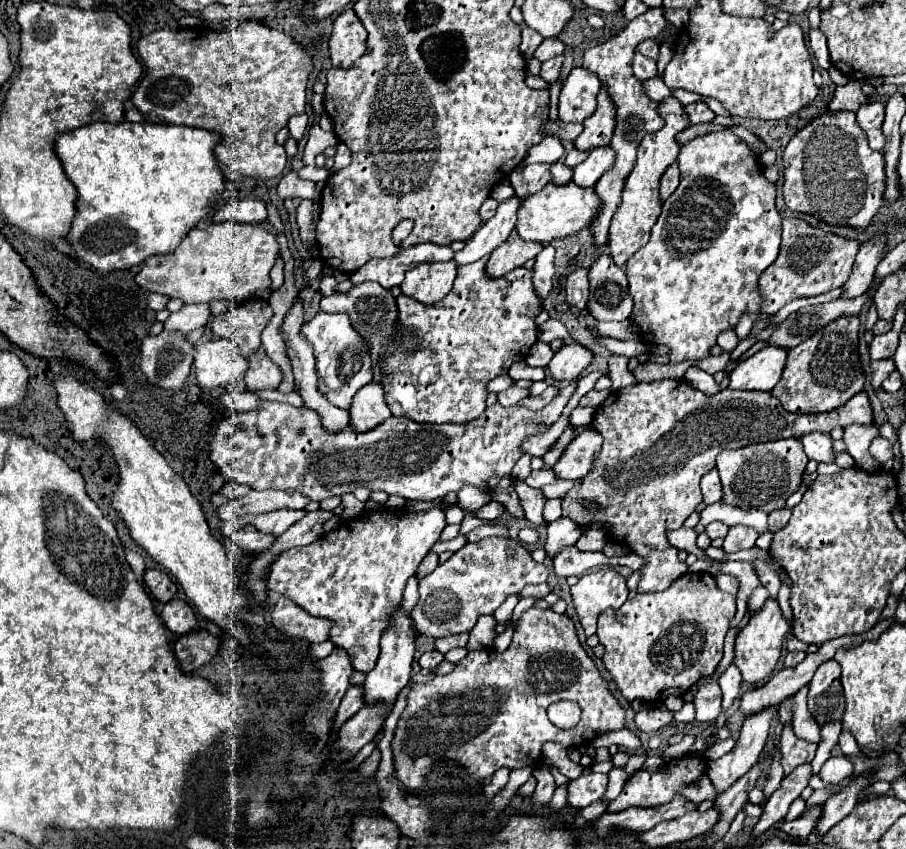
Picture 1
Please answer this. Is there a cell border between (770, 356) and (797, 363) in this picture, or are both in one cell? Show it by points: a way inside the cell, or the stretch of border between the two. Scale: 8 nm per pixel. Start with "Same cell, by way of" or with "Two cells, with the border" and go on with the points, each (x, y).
Two cells, with the border (770, 392), (778, 384), (778, 381), (780, 381), (780, 379), (782, 378), (782, 373), (784, 372), (784, 367), (786, 366), (789, 350)

